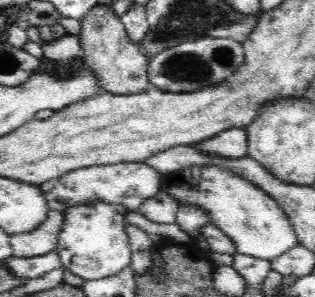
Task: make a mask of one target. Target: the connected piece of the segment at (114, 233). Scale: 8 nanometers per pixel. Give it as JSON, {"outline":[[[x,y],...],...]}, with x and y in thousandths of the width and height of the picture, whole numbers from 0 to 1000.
{"outline":[[[286,684],[219,700],[200,714],[210,734],[187,788],[181,859],[200,902],[263,943],[346,936],[403,906],[419,875],[413,811],[390,734],[406,700],[378,684]]]}

